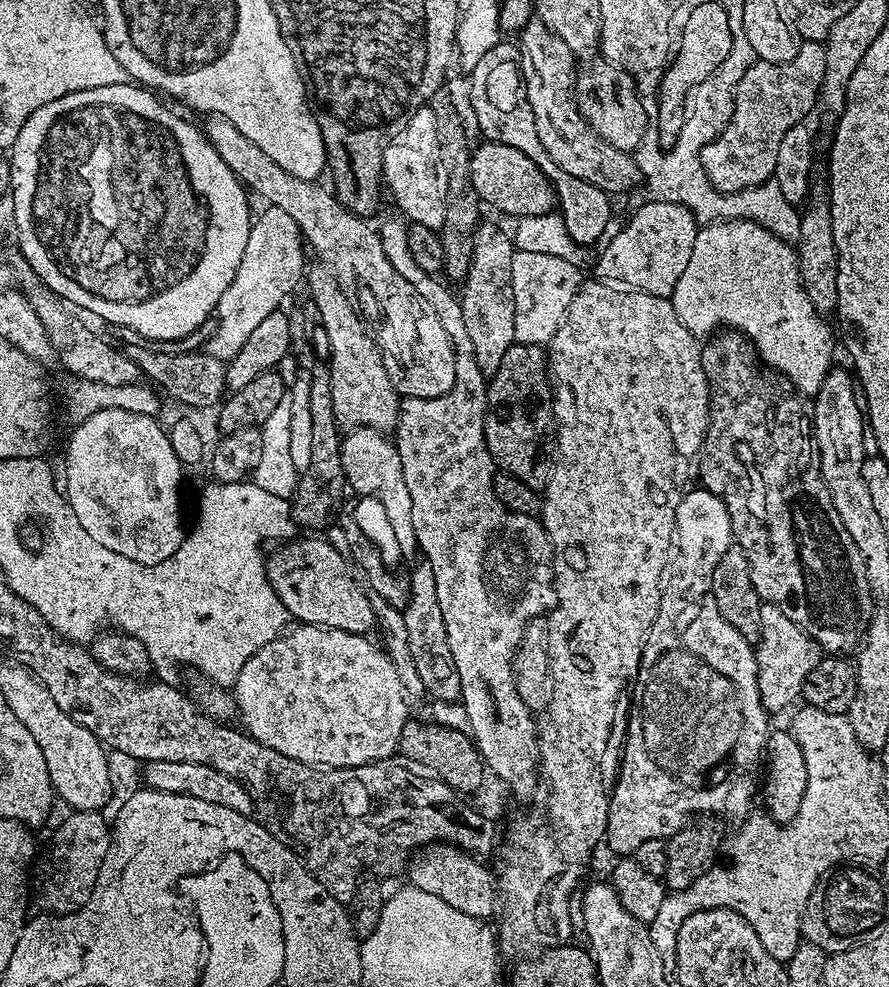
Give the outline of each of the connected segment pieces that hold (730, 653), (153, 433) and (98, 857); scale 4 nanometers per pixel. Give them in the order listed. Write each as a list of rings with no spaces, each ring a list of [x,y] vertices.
[[[702,486],[693,487],[685,492],[683,498],[678,502],[676,511],[674,555],[671,557],[670,567],[662,580],[658,614],[656,621],[652,624],[652,629],[644,638],[640,665],[630,688],[632,705],[628,708],[628,733],[625,731],[622,736],[620,771],[617,772],[616,784],[612,787],[612,801],[608,811],[608,831],[606,833],[606,848],[608,844],[610,851],[620,852],[616,854],[634,854],[638,850],[638,846],[642,846],[642,842],[667,841],[668,837],[686,827],[691,821],[688,820],[691,816],[696,816],[699,812],[717,812],[718,815],[725,816],[728,820],[740,822],[753,811],[752,795],[755,792],[757,795],[758,792],[758,777],[762,772],[761,760],[764,754],[764,743],[767,742],[770,731],[770,725],[768,725],[770,713],[762,706],[762,700],[758,694],[758,666],[753,645],[738,630],[734,630],[734,626],[730,626],[730,622],[726,622],[726,618],[722,618],[722,614],[718,614],[718,602],[714,602],[712,593],[714,566],[718,566],[722,554],[726,554],[726,550],[733,547],[733,544],[730,514],[722,500]]]
[[[117,407],[88,413],[68,440],[68,449],[64,452],[64,476],[62,472],[62,491],[74,514],[78,514],[78,522],[82,522],[86,534],[90,534],[98,546],[106,546],[106,550],[139,564],[157,564],[170,558],[186,535],[186,520],[184,524],[180,517],[182,465],[178,454],[174,454],[174,446],[170,446],[165,425],[152,419],[156,418]]]
[[[69,811],[66,822],[51,833],[52,841],[48,849],[39,857],[30,880],[30,888],[34,900],[41,904],[48,914],[76,912],[90,898],[94,890],[94,882],[98,882],[98,870],[102,870],[102,862],[106,858],[106,850],[112,841],[109,821],[104,821],[105,813]]]

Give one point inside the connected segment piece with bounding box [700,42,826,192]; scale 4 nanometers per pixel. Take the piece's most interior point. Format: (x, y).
(770, 98)

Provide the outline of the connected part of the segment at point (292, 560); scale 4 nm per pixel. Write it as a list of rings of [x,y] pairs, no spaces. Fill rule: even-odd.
[[[293,538],[281,543],[277,547],[280,549],[273,556],[271,553],[266,560],[270,586],[274,586],[274,594],[278,594],[282,606],[286,606],[289,617],[302,624],[346,630],[359,636],[371,633],[376,619],[370,606],[370,595],[354,575],[345,553],[324,538],[300,539]]]

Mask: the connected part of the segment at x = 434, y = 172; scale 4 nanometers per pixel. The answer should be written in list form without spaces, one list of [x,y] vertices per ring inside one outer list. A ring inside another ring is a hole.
[[[431,106],[419,108],[386,146],[383,183],[387,195],[388,192],[392,195],[393,202],[405,212],[403,215],[411,223],[439,230],[446,202],[446,182],[440,173],[438,142],[434,133],[434,110]]]

